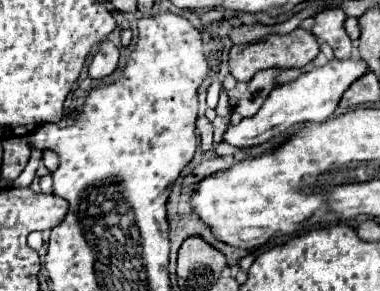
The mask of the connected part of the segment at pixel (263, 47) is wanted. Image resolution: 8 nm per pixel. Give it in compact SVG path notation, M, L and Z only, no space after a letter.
M293 30L291 34L285 34L285 36L279 36L279 34L273 34L273 36L267 36L265 42L255 42L255 44L247 44L239 54L237 54L237 46L231 48L229 52L229 70L231 74L235 76L235 80L241 80L241 82L249 82L255 72L259 70L267 70L267 68L303 68L305 64L313 62L319 54L319 42L317 38L309 32L309 30Z

